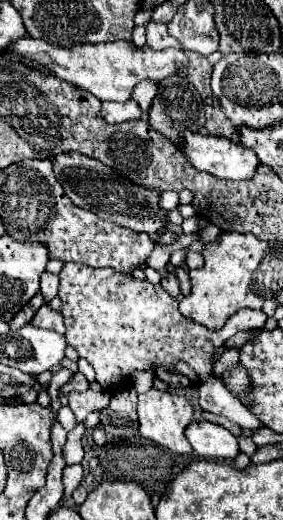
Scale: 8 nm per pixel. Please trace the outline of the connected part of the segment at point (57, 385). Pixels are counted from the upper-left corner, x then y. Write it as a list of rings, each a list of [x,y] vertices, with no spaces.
[[[61,368],[52,375],[47,392],[51,395],[51,399],[53,399],[53,401],[51,401],[51,411],[53,411],[53,413],[57,413],[57,411],[59,411],[59,407],[61,407],[61,403],[59,403],[58,391],[69,381],[70,376],[71,372],[67,368]]]

